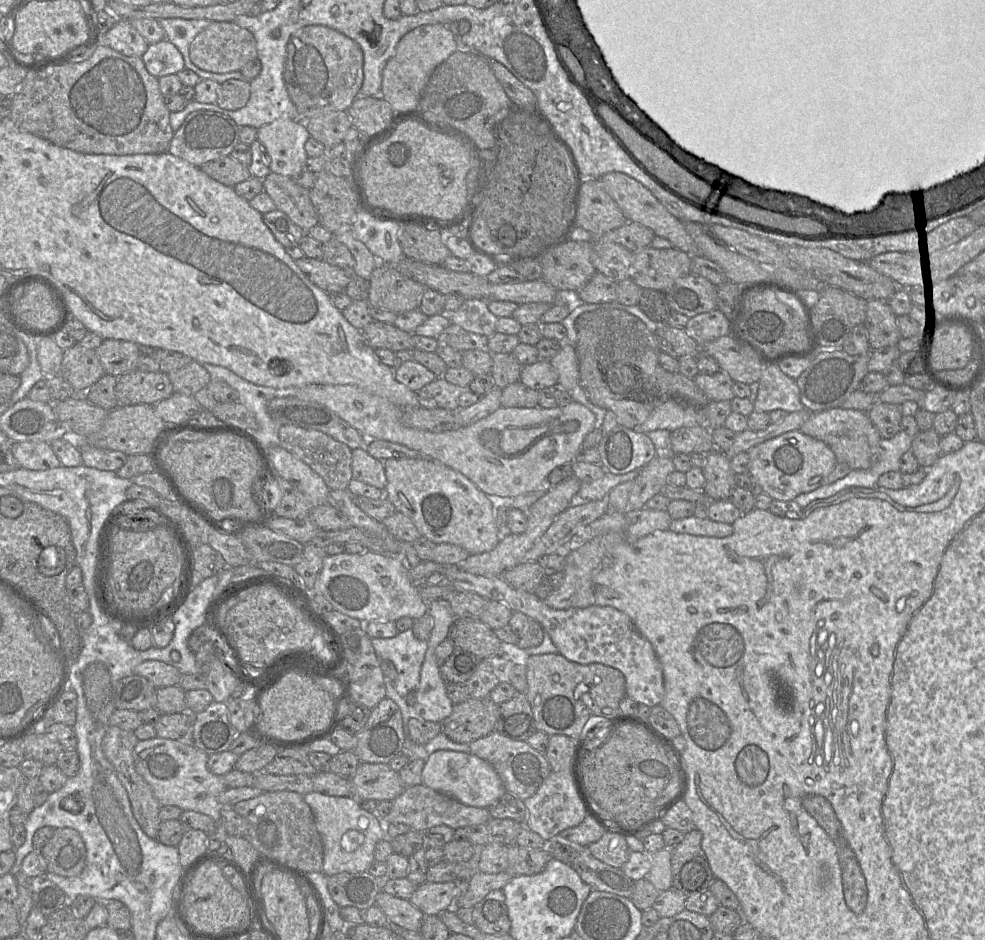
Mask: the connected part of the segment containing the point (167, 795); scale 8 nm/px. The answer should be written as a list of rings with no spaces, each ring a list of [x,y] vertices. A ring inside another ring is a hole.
[[[154,737],[138,740],[133,751],[133,759],[137,772],[150,785],[161,806],[174,805],[183,811],[192,810],[211,817],[219,823],[223,805],[219,802],[219,795],[227,788],[223,776],[213,774],[207,767],[208,754],[198,749],[189,740],[167,739]]]

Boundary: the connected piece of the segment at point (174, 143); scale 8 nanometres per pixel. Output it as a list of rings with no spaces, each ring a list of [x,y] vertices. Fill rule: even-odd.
[[[198,110],[189,114],[178,130],[174,132],[168,152],[201,167],[211,161],[229,156],[233,148],[240,143],[240,127],[227,115],[209,110]]]

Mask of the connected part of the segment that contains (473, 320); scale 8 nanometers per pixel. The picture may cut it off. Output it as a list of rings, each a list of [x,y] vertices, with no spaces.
[[[467,298],[455,311],[446,311],[446,315],[463,329],[487,337],[496,333],[496,317],[488,308],[487,299]]]

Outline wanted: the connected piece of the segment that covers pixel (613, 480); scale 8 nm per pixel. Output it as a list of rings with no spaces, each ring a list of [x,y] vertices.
[[[636,469],[620,475],[606,472],[600,479],[582,482],[579,491],[572,498],[570,506],[578,506],[591,501],[601,500],[619,484],[634,480],[640,471],[641,469]]]

